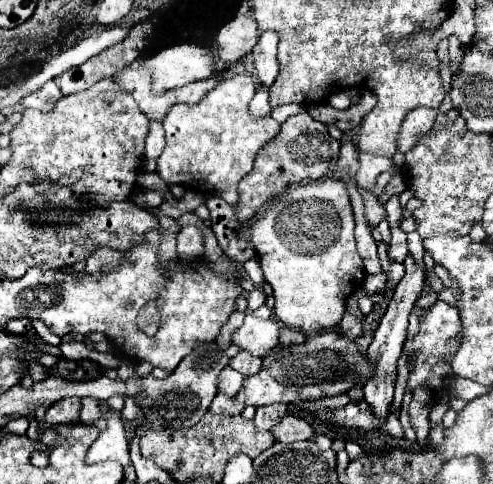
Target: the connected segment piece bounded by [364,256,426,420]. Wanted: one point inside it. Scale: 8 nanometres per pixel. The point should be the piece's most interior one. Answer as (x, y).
(389, 337)

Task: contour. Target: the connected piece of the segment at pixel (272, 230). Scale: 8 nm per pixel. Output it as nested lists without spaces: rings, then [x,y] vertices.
[[[326,178],[286,188],[282,196],[268,202],[268,206],[256,216],[250,232],[250,244],[260,258],[266,282],[274,290],[274,314],[280,322],[304,330],[304,334],[318,334],[340,324],[348,296],[360,290],[360,282],[366,278],[364,264],[354,242],[354,226],[356,222],[350,198],[346,196],[346,184],[328,182]]]

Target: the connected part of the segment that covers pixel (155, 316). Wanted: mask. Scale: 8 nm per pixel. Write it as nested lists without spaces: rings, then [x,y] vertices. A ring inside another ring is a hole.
[[[148,302],[140,312],[138,312],[138,326],[146,336],[154,336],[160,328],[160,312],[156,308],[156,302]]]

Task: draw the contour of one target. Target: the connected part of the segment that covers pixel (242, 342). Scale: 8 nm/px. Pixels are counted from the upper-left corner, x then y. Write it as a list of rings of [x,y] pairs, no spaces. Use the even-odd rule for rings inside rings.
[[[248,314],[244,324],[232,334],[232,344],[244,352],[252,352],[254,356],[264,356],[278,344],[280,326],[278,320],[258,320]]]

